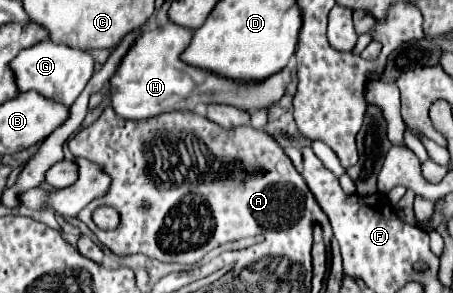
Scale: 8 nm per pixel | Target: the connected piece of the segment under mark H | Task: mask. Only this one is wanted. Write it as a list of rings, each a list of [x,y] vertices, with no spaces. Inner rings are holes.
[[[167,24],[161,28],[145,30],[127,56],[123,58],[117,74],[111,78],[111,106],[113,110],[127,120],[143,120],[153,118],[163,112],[173,110],[189,110],[195,112],[199,104],[231,104],[235,108],[243,108],[253,114],[261,108],[269,108],[277,104],[285,96],[287,80],[283,72],[269,76],[259,82],[235,82],[227,80],[215,72],[207,72],[203,68],[189,66],[181,60],[181,52],[189,46],[193,38],[191,28],[183,28],[177,24]]]

